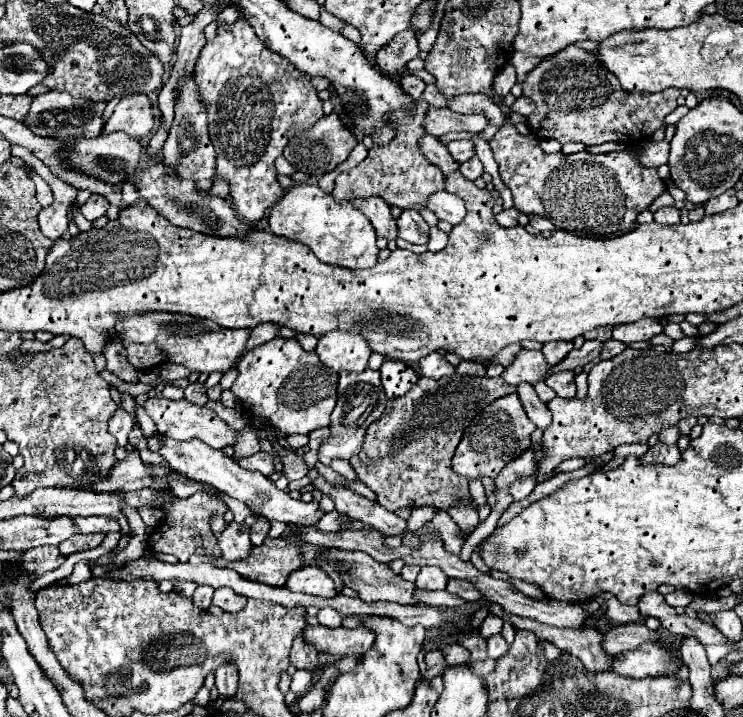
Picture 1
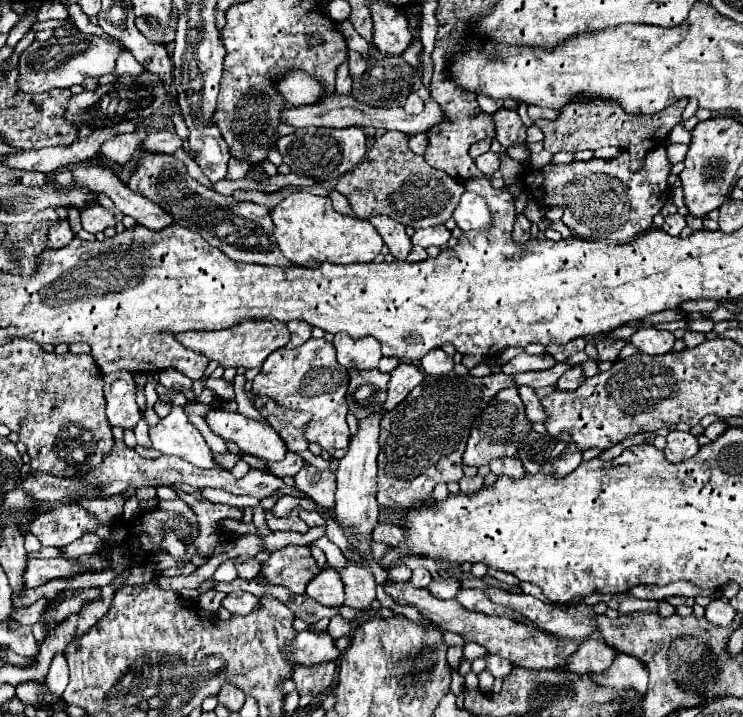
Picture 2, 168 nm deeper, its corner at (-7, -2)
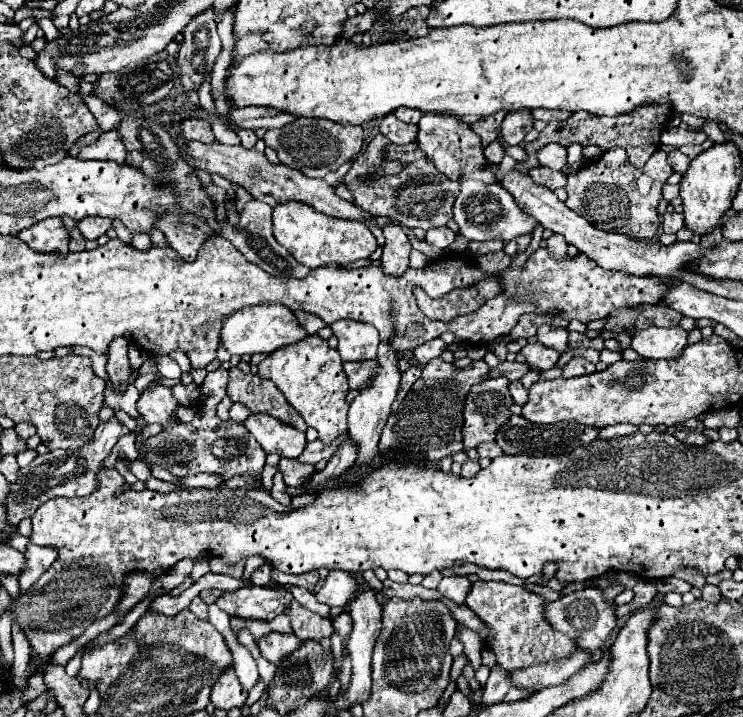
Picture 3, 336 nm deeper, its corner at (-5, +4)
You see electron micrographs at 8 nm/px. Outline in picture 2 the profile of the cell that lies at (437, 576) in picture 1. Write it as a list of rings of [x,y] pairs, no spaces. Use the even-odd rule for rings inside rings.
[[[443,576],[443,578],[433,578],[431,584],[427,586],[429,592],[435,596],[435,598],[441,598],[441,600],[451,600],[459,594],[461,590],[461,584],[457,578],[451,578],[451,576]]]

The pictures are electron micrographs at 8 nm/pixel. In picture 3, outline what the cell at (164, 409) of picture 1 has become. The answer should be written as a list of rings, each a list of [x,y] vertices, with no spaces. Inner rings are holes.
[[[251,414],[243,422],[243,426],[249,430],[249,434],[255,436],[259,446],[267,454],[277,454],[281,458],[297,458],[301,454],[301,448],[305,448],[307,444],[303,432],[289,428],[287,424],[281,424],[267,414]]]

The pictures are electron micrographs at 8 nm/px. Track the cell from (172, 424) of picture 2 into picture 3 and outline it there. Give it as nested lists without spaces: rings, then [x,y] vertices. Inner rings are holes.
[[[159,382],[149,384],[151,390],[145,390],[137,402],[137,410],[149,424],[161,424],[163,430],[171,430],[181,422],[175,416],[179,408],[177,400],[173,398],[171,390]]]

